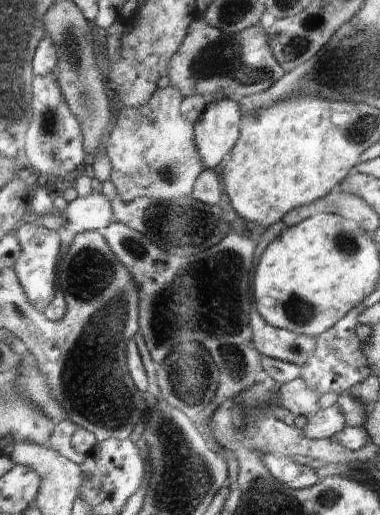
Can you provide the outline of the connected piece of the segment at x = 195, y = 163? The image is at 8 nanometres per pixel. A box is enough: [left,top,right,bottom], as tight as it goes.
[104,85,203,202]

